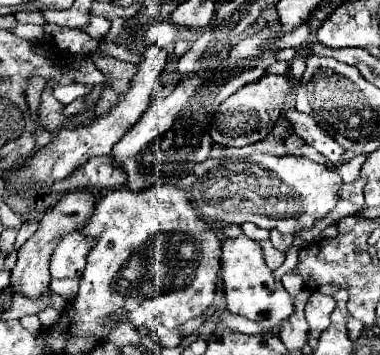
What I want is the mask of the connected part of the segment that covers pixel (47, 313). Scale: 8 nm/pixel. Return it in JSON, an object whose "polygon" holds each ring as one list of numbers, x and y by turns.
{"polygon":[[49,307,49,309,45,309,45,311,39,313,39,319,41,319,41,323,43,323,45,329,47,327,53,327,59,321,59,311,53,309,53,307]]}

